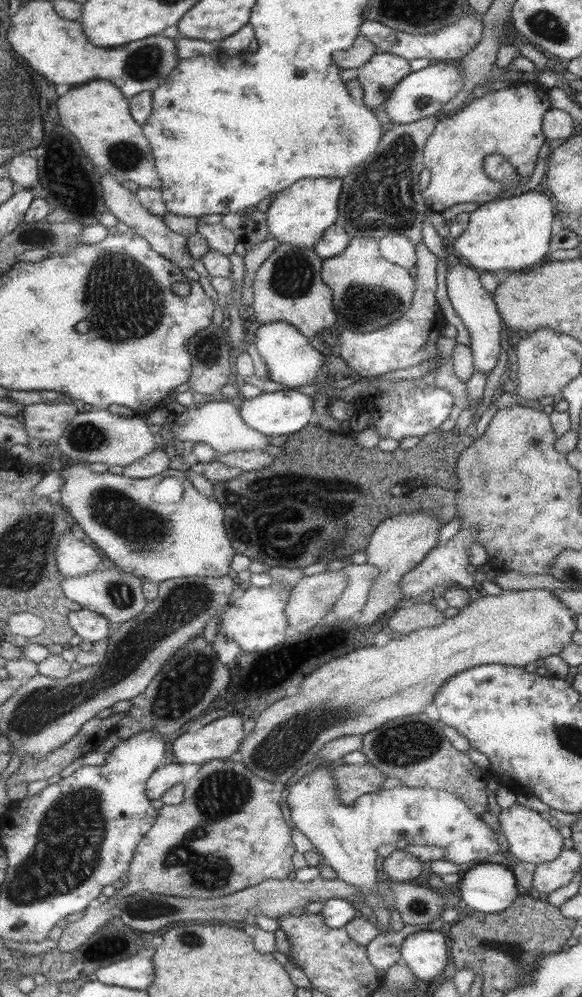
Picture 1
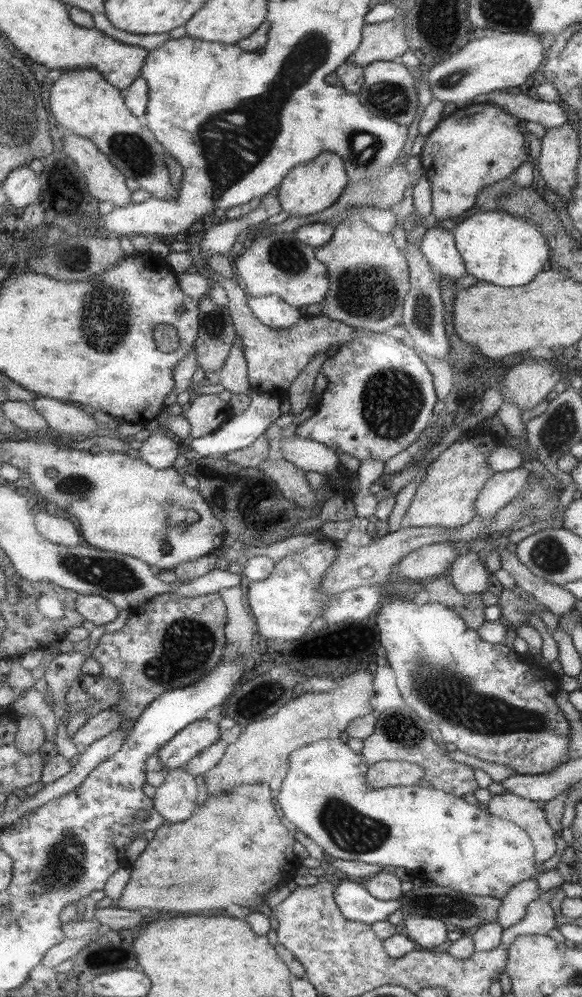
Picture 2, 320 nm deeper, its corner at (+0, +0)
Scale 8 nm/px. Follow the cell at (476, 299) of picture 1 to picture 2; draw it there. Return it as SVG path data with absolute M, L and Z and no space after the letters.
M428 223L428 230L422 238L420 249L435 270L451 280L469 275L457 248L454 231L440 226L439 223Z

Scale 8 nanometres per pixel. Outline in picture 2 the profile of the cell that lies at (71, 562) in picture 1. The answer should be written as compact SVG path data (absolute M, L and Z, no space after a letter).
M41 505L36 507L36 525L39 532L51 542L65 546L81 544L81 534L73 520L49 514Z

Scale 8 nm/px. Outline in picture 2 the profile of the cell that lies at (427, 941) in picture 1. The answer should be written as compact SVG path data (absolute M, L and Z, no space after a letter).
M411 913L405 918L405 925L410 938L422 948L435 950L441 948L441 944L449 943L446 922Z

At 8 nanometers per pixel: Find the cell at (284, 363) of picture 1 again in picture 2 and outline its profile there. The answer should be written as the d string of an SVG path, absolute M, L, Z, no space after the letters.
M281 296L250 297L249 307L260 322L275 330L289 330L304 316Z

